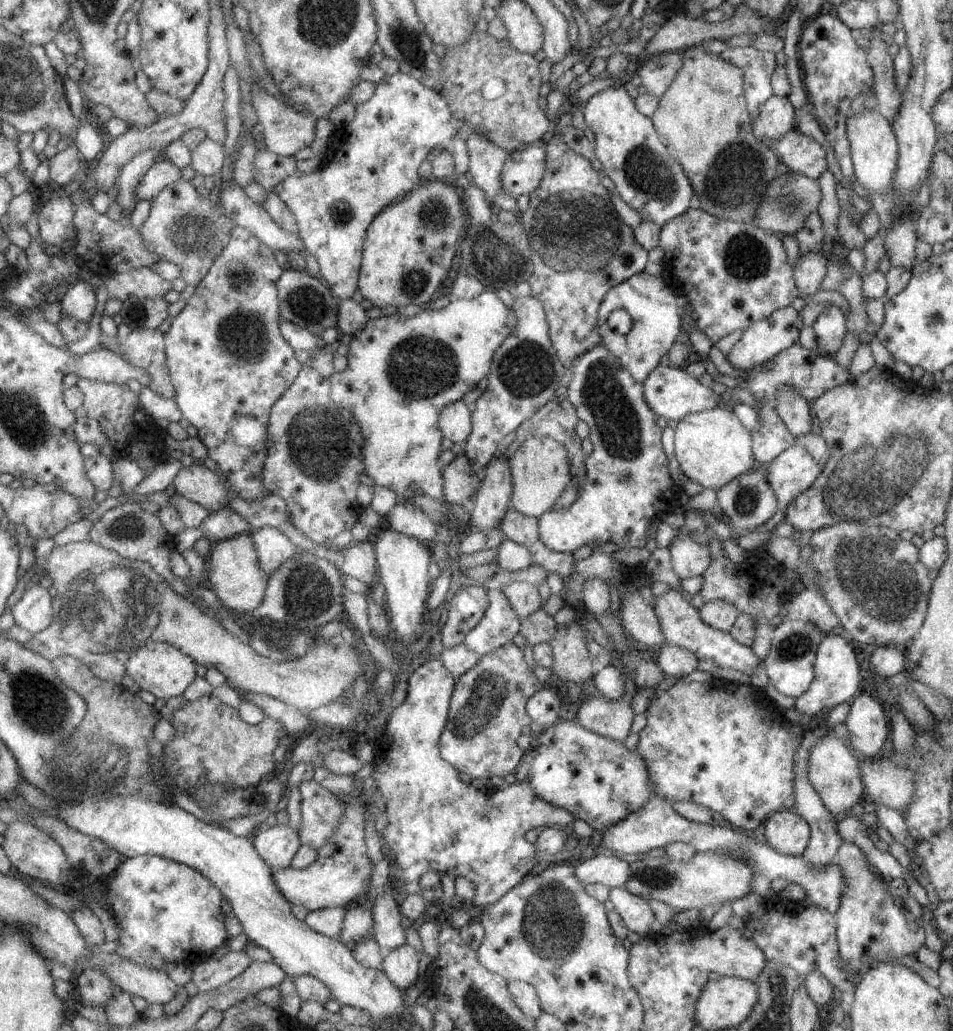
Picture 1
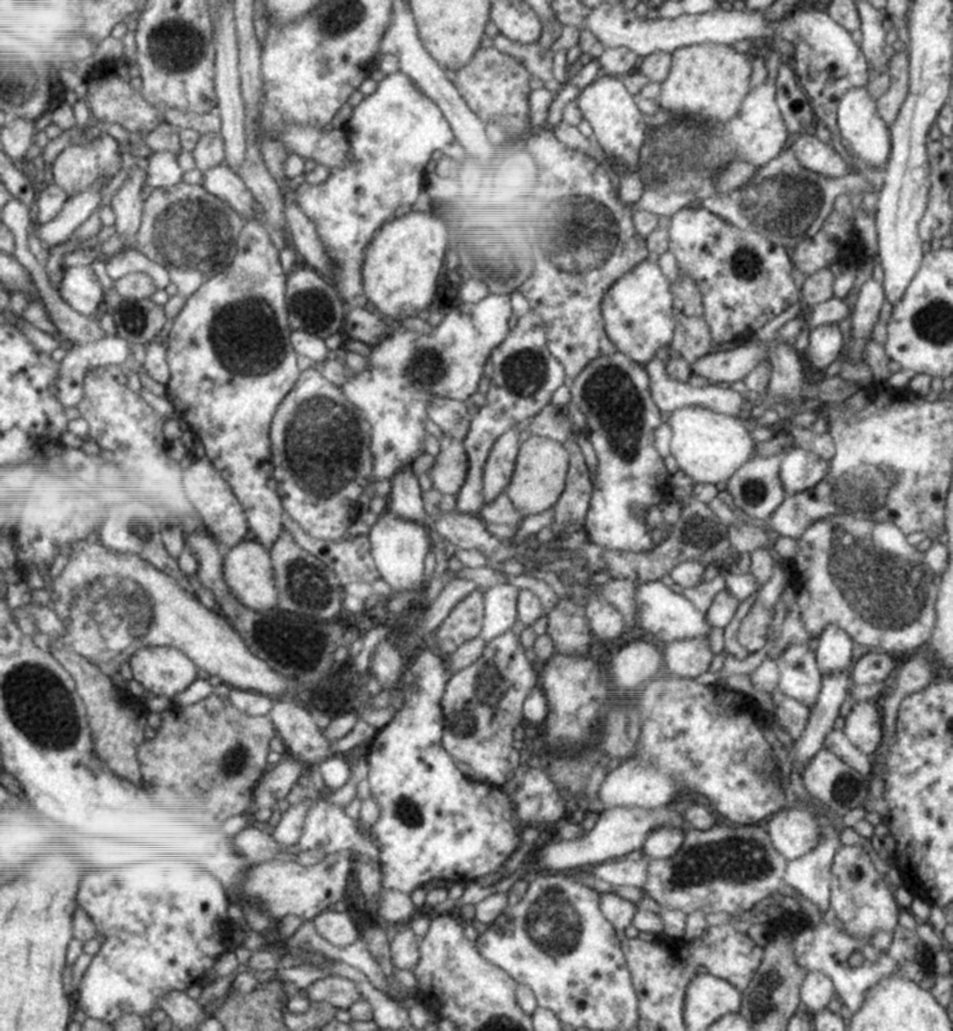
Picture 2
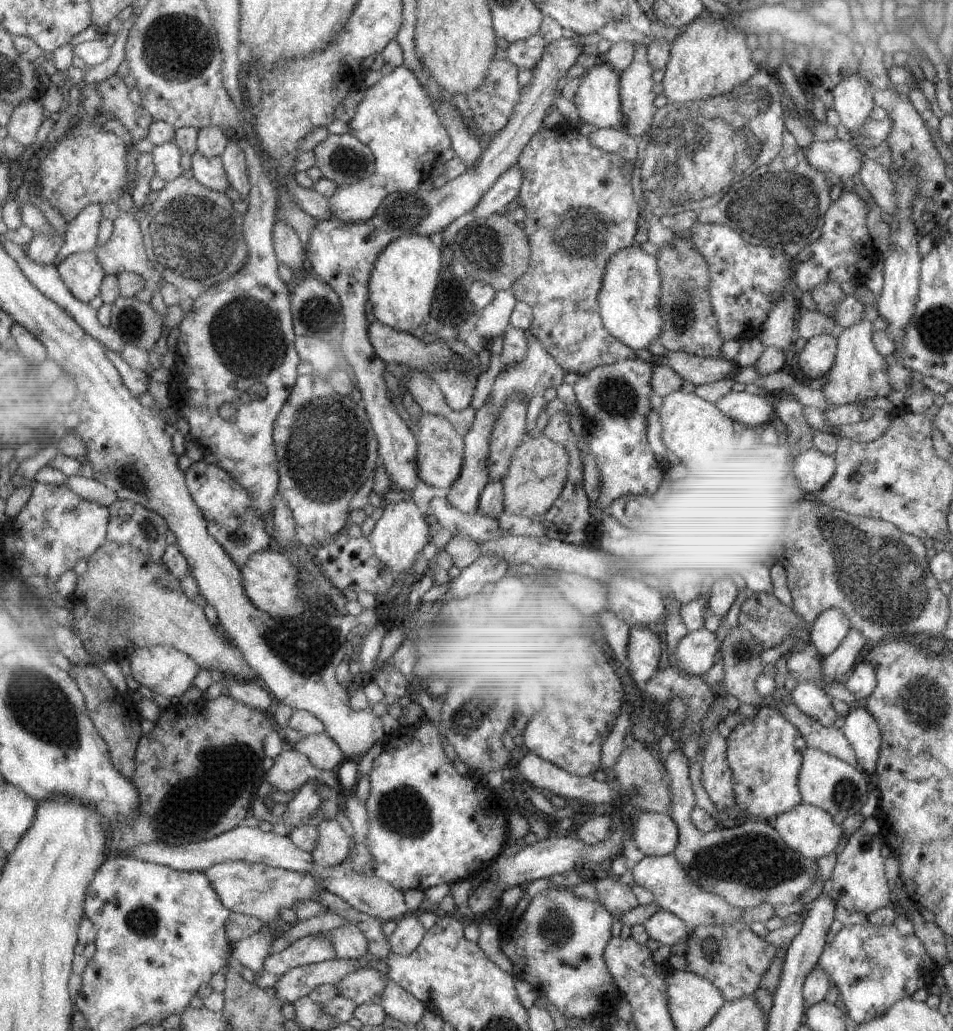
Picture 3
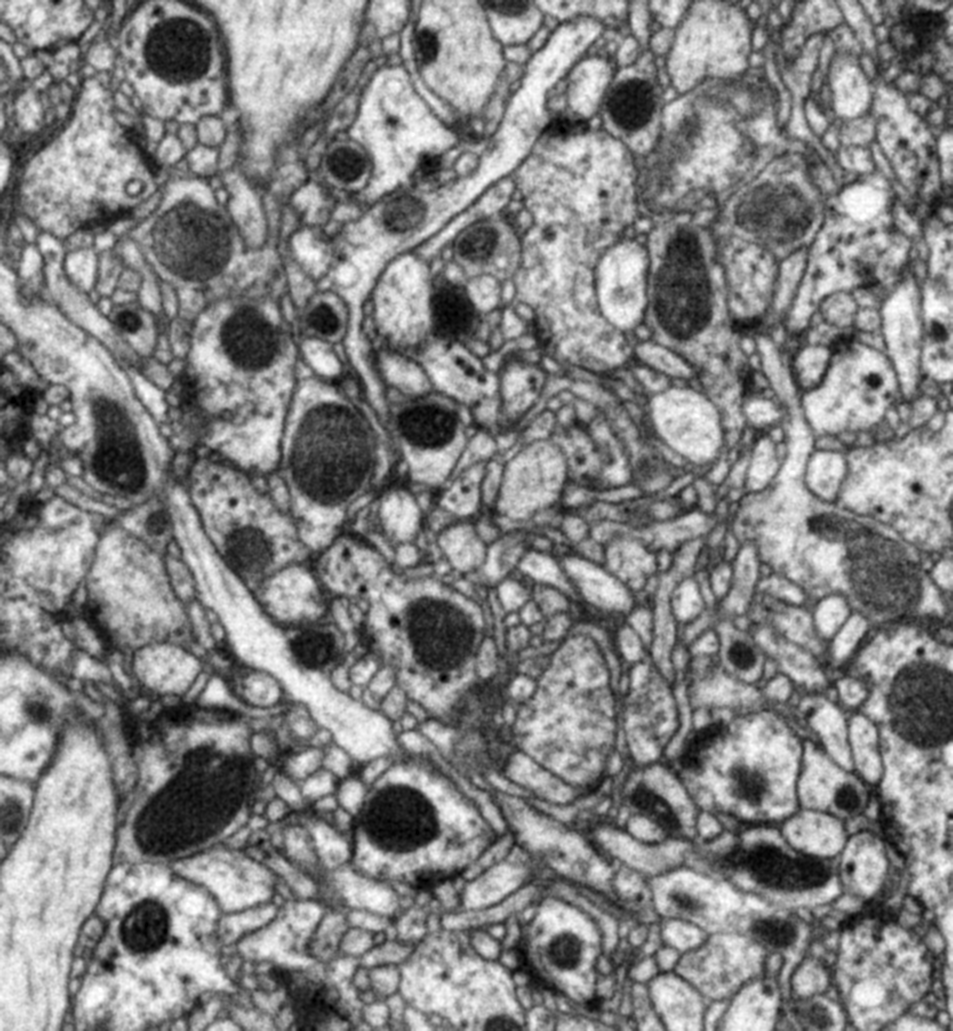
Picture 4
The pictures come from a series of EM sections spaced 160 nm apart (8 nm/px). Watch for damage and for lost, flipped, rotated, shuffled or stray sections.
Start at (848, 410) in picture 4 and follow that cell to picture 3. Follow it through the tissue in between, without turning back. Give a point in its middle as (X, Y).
(859, 372)

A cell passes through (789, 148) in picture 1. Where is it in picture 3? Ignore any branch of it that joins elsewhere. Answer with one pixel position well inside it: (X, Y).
(840, 158)

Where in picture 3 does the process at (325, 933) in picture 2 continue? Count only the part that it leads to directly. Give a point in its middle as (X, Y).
(347, 942)

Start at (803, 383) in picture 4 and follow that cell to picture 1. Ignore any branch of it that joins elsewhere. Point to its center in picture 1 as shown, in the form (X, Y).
(830, 328)

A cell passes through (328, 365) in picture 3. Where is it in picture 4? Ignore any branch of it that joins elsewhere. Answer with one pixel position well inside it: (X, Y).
(319, 356)

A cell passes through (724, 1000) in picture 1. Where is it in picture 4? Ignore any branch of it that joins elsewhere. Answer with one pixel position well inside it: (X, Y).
(680, 1008)

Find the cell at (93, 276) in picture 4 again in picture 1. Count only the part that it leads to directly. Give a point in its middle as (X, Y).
(79, 302)

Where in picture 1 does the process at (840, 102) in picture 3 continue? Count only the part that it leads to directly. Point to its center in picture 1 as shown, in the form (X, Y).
(873, 149)

